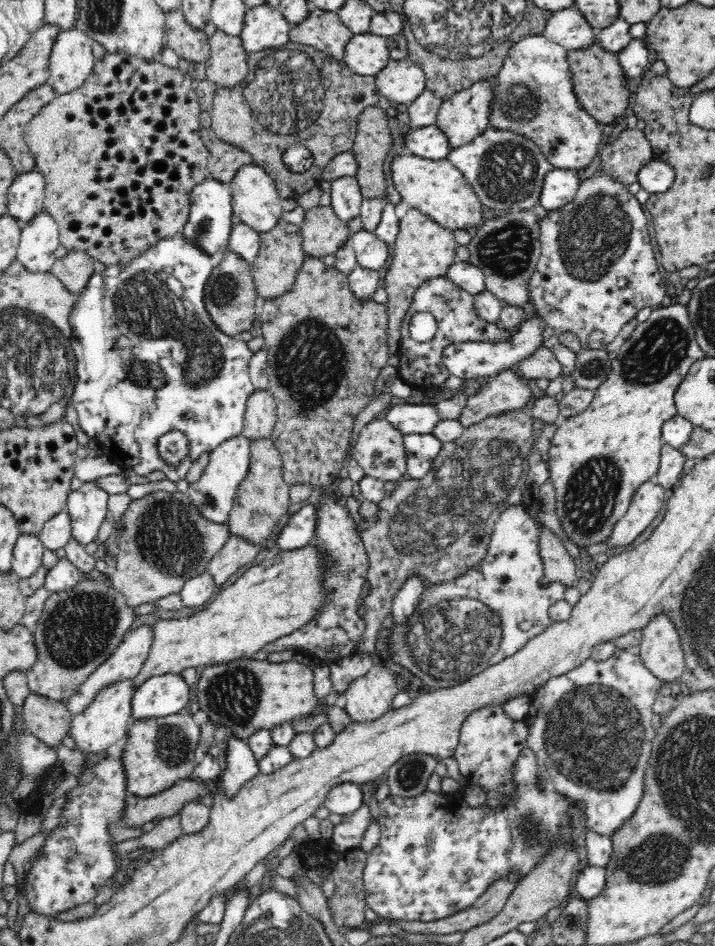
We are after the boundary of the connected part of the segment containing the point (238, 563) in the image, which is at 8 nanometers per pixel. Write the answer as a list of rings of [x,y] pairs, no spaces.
[[[231,533],[220,551],[216,552],[210,560],[207,572],[213,576],[214,582],[220,587],[242,566],[256,563],[259,554],[260,546],[240,535]]]

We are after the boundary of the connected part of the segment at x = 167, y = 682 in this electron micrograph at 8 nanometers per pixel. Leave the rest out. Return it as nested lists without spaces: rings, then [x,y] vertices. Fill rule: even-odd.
[[[181,673],[152,676],[134,691],[133,718],[156,718],[180,713],[190,704],[190,688]]]

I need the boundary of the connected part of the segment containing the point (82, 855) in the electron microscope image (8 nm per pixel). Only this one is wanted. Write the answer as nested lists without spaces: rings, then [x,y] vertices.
[[[105,757],[94,768],[86,769],[78,782],[80,786],[66,794],[68,806],[60,818],[60,824],[52,830],[46,845],[42,847],[47,857],[34,861],[24,886],[30,910],[52,919],[57,912],[91,902],[96,890],[106,885],[104,882],[116,870],[112,853],[112,846],[116,843],[109,836],[106,824],[121,823],[119,814],[127,792],[121,762]]]

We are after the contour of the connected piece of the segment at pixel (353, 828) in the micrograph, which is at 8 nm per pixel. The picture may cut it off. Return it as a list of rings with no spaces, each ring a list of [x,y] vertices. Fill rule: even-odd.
[[[362,803],[358,810],[355,810],[350,816],[345,816],[340,823],[334,825],[334,832],[330,840],[332,844],[340,852],[360,848],[370,815],[370,808],[366,803]]]

